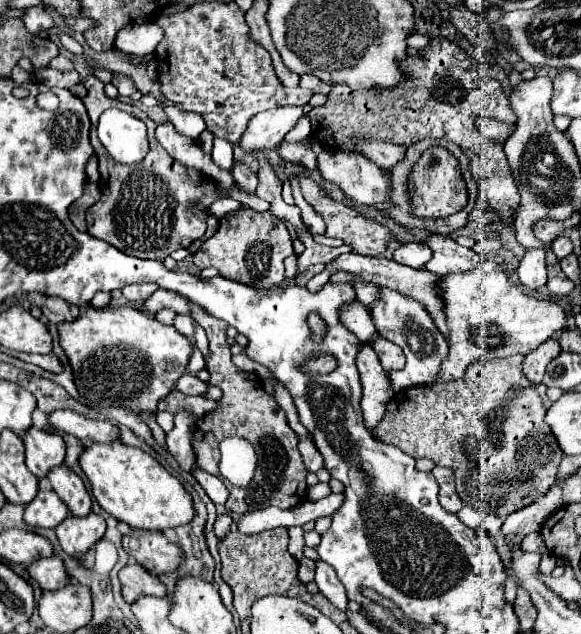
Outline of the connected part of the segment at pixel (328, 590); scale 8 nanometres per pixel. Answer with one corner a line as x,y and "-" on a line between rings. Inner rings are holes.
317,561
317,573
315,573
315,583
319,587
319,591
327,597
327,601
331,601
331,605
335,605
339,611
347,611
347,595
343,585
339,583
339,579
335,577
335,571
331,569
331,565
327,565
325,561

